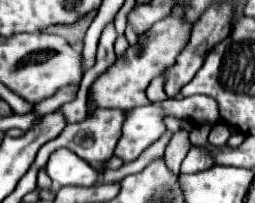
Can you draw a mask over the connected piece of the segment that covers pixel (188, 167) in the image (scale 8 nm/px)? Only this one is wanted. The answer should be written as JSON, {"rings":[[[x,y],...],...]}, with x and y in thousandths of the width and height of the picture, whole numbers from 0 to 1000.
{"rings":[[[757,724],[733,773],[710,803],[710,862],[718,852],[765,852],[765,842],[796,842],[812,823],[835,823],[835,783],[804,734],[773,734]]]}

